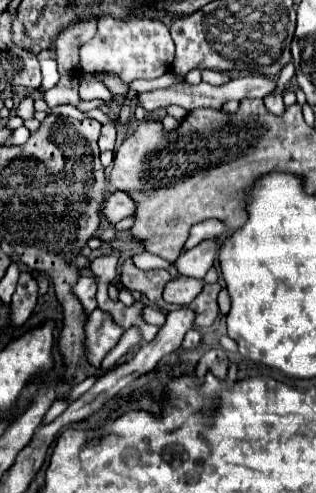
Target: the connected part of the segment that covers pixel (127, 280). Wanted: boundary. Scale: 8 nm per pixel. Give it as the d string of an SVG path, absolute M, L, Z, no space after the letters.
M127 261L121 269L121 283L129 289L129 291L139 291L143 293L151 303L155 303L159 309L165 311L173 311L175 305L165 303L161 293L165 289L165 285L171 281L170 273L165 269L155 269L155 271L141 271L137 269L131 261Z

